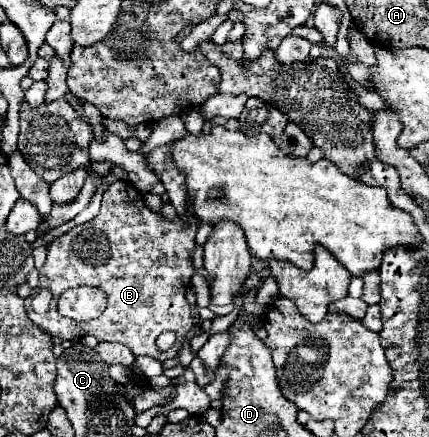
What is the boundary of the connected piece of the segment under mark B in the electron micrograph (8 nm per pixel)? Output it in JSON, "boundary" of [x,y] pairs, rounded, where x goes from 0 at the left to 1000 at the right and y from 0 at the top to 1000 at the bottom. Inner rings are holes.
{"boundary":[[[268,414],[240,442],[235,487],[193,515],[161,524],[152,538],[110,556],[110,597],[91,620],[91,657],[124,670],[119,707],[105,721],[86,721],[72,707],[72,675],[58,684],[68,730],[119,771],[189,776],[217,767],[231,780],[291,785],[310,812],[347,812],[366,826],[413,817],[431,767],[450,748],[445,703],[436,693],[436,661],[450,634],[450,570],[464,501],[450,487],[431,487],[436,506],[413,487],[408,501],[380,497],[380,487],[352,483],[333,451],[301,414]],[[212,652],[249,670],[249,707],[217,735],[170,735],[142,725],[133,689],[161,657]],[[380,757],[413,767],[408,789],[375,808],[361,776]]]}

